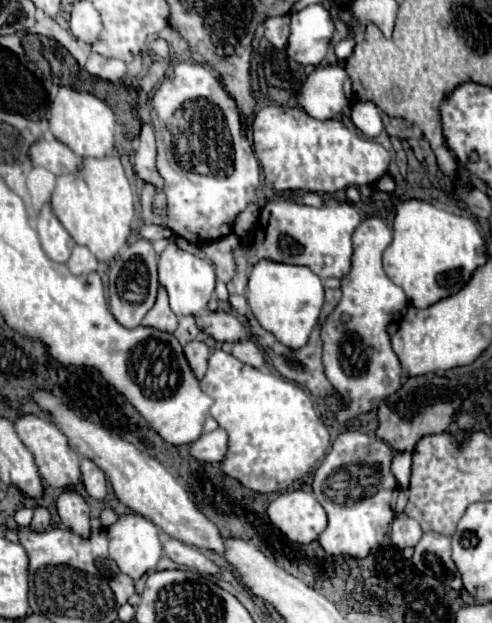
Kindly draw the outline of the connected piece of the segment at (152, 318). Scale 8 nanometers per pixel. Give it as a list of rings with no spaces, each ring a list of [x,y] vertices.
[[[160,288],[158,290],[158,300],[156,300],[156,304],[152,306],[152,310],[144,316],[144,320],[142,320],[142,324],[144,326],[150,326],[150,328],[160,328],[162,332],[176,332],[176,328],[178,328],[178,318],[176,318],[176,314],[170,310],[170,306],[168,306],[168,296],[166,296],[166,292]]]

